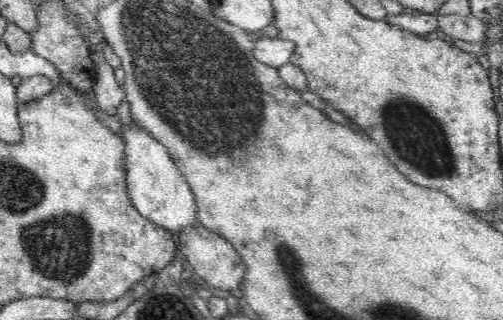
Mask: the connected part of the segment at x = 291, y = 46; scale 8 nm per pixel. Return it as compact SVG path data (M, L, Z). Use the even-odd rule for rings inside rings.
M264 36L255 42L254 55L257 60L269 67L279 69L291 61L295 54L296 45L292 41L281 38Z

